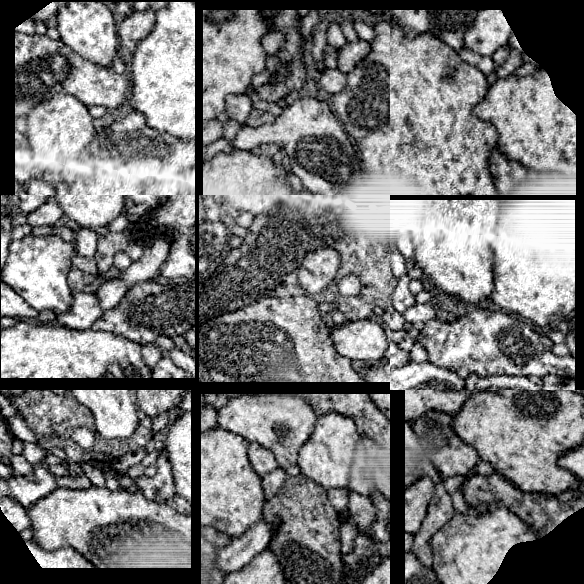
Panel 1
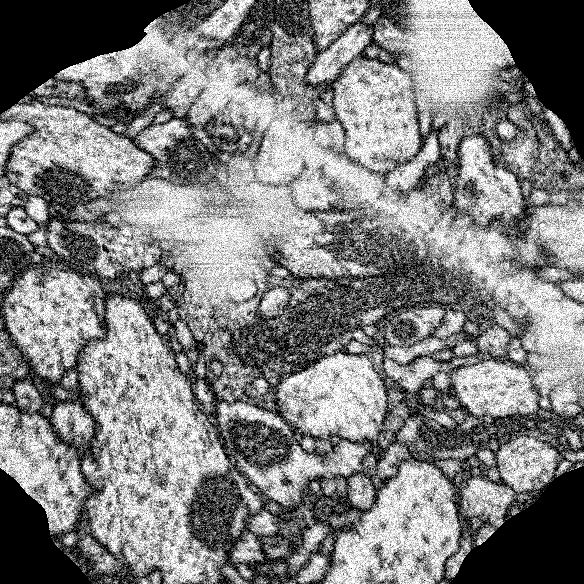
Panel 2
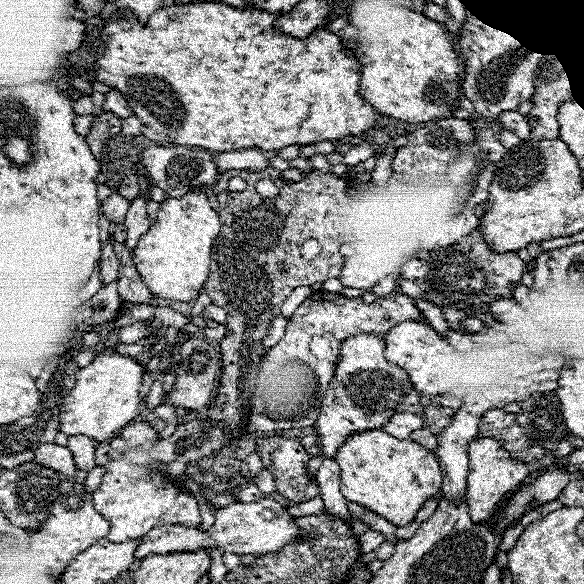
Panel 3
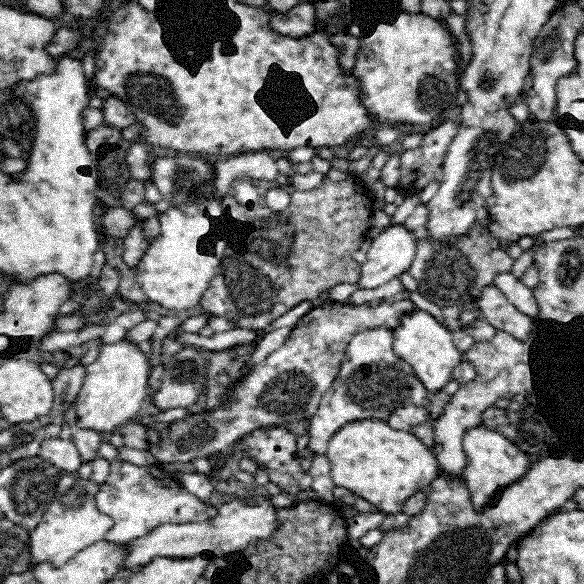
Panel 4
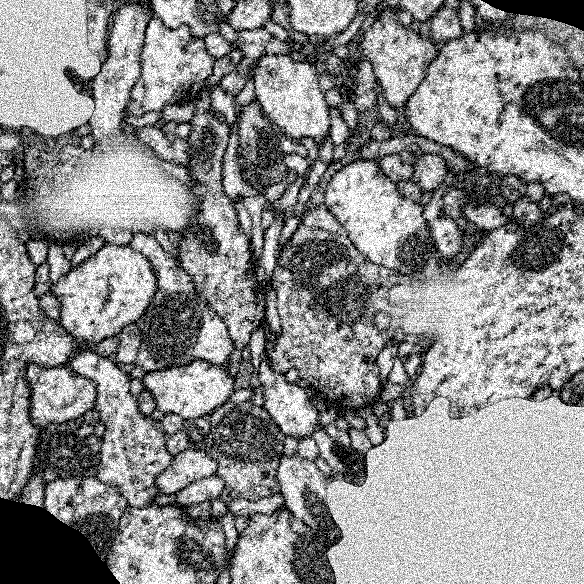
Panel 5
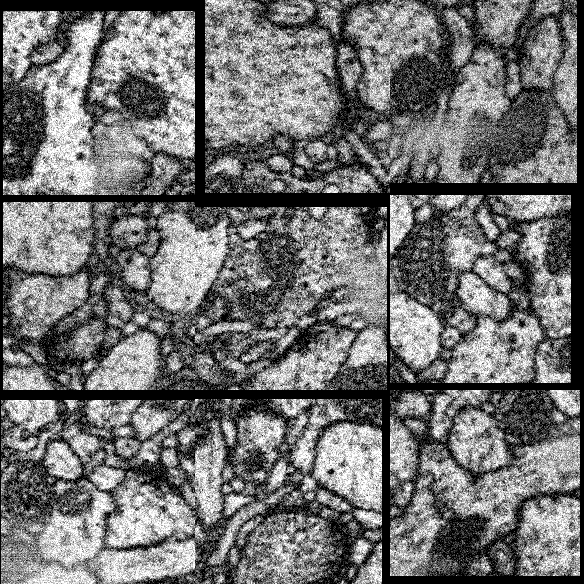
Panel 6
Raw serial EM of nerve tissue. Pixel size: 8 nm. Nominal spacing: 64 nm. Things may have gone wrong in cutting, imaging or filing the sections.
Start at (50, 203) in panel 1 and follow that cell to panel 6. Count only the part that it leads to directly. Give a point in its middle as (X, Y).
(86, 445)

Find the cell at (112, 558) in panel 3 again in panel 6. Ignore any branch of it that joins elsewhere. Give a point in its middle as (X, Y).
(53, 583)

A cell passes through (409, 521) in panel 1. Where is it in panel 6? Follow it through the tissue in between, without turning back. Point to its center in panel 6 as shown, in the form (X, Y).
(478, 298)

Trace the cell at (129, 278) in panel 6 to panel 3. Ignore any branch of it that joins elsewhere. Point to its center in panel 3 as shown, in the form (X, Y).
(137, 221)

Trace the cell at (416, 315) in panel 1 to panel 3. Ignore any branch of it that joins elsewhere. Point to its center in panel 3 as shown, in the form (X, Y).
(384, 167)

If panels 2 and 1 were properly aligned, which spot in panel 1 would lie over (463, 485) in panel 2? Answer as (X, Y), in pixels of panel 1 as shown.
(131, 103)

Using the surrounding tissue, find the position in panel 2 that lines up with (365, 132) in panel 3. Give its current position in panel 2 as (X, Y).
(129, 308)

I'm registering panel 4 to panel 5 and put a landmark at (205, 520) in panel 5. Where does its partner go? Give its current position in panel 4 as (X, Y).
(535, 270)

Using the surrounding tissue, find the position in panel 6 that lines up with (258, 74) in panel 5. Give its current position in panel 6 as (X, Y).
(112, 429)

